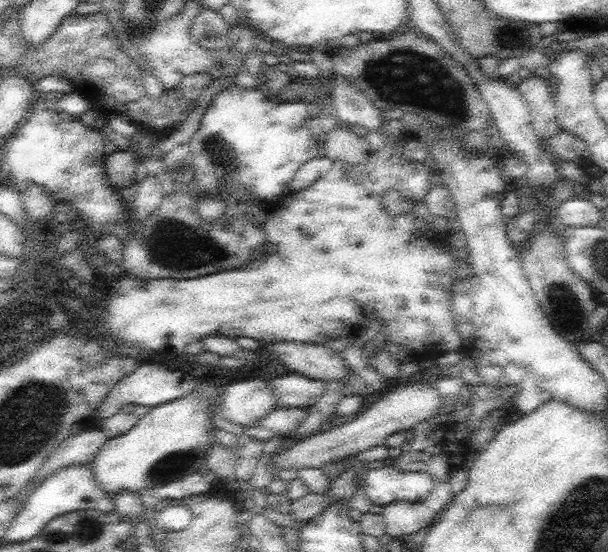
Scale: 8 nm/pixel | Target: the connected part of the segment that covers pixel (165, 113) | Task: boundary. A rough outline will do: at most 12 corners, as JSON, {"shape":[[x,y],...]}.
{"shape":[[179,87],[146,94],[125,115],[165,139],[194,111]]}

